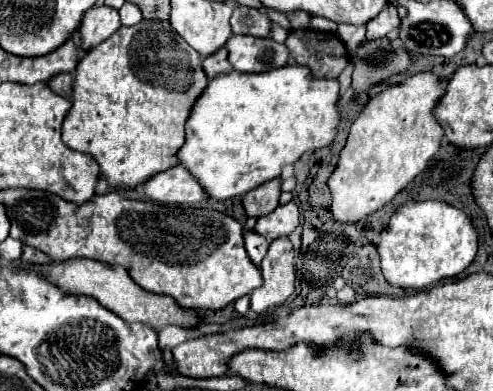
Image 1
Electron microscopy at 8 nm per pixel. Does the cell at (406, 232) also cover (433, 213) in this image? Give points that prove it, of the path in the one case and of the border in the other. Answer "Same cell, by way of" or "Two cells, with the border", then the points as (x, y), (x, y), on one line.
Same cell, by way of (417, 225)

